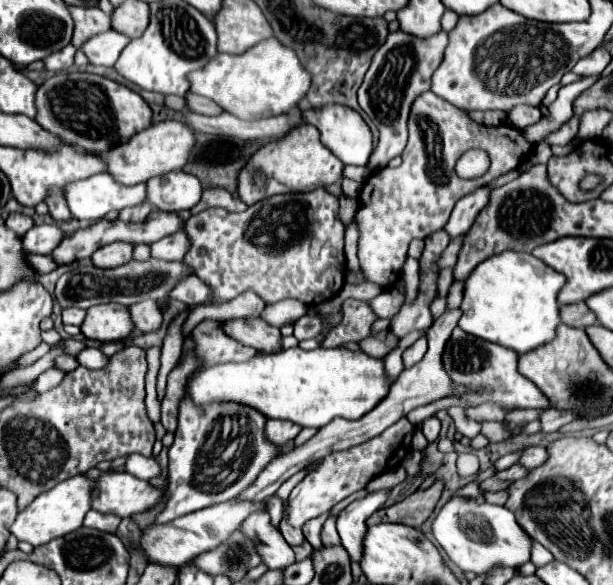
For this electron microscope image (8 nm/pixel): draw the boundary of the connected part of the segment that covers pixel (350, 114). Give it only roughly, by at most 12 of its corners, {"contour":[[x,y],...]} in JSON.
{"contour":[[348,106],[306,110],[322,144],[344,164],[366,166],[372,132]]}

